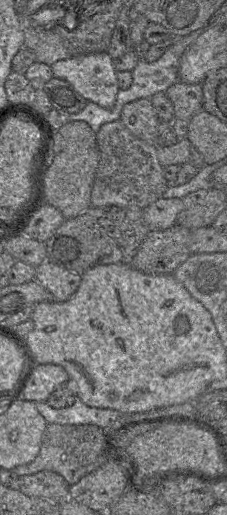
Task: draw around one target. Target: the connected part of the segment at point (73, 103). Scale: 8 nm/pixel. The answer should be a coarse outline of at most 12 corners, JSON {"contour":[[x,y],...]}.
{"contour":[[54,76],[45,83],[53,109],[81,112],[88,102],[69,82]]}

